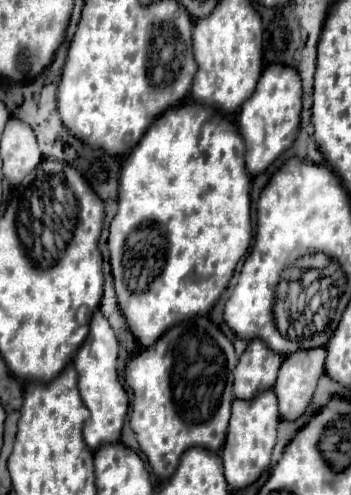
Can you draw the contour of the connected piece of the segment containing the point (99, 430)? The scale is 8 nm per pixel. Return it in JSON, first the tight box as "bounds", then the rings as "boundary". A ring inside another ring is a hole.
{"bounds":[74,310,128,450],"boundary":[[[96,310],[90,320],[90,332],[88,332],[84,344],[80,346],[80,352],[74,358],[80,396],[82,396],[82,402],[86,404],[86,408],[90,410],[90,420],[84,424],[82,434],[84,434],[86,444],[92,450],[100,448],[102,444],[120,440],[120,430],[122,430],[122,424],[124,424],[124,418],[128,412],[128,396],[116,374],[116,358],[118,358],[118,342],[116,342],[114,330],[110,328],[104,314],[100,310]]]}

